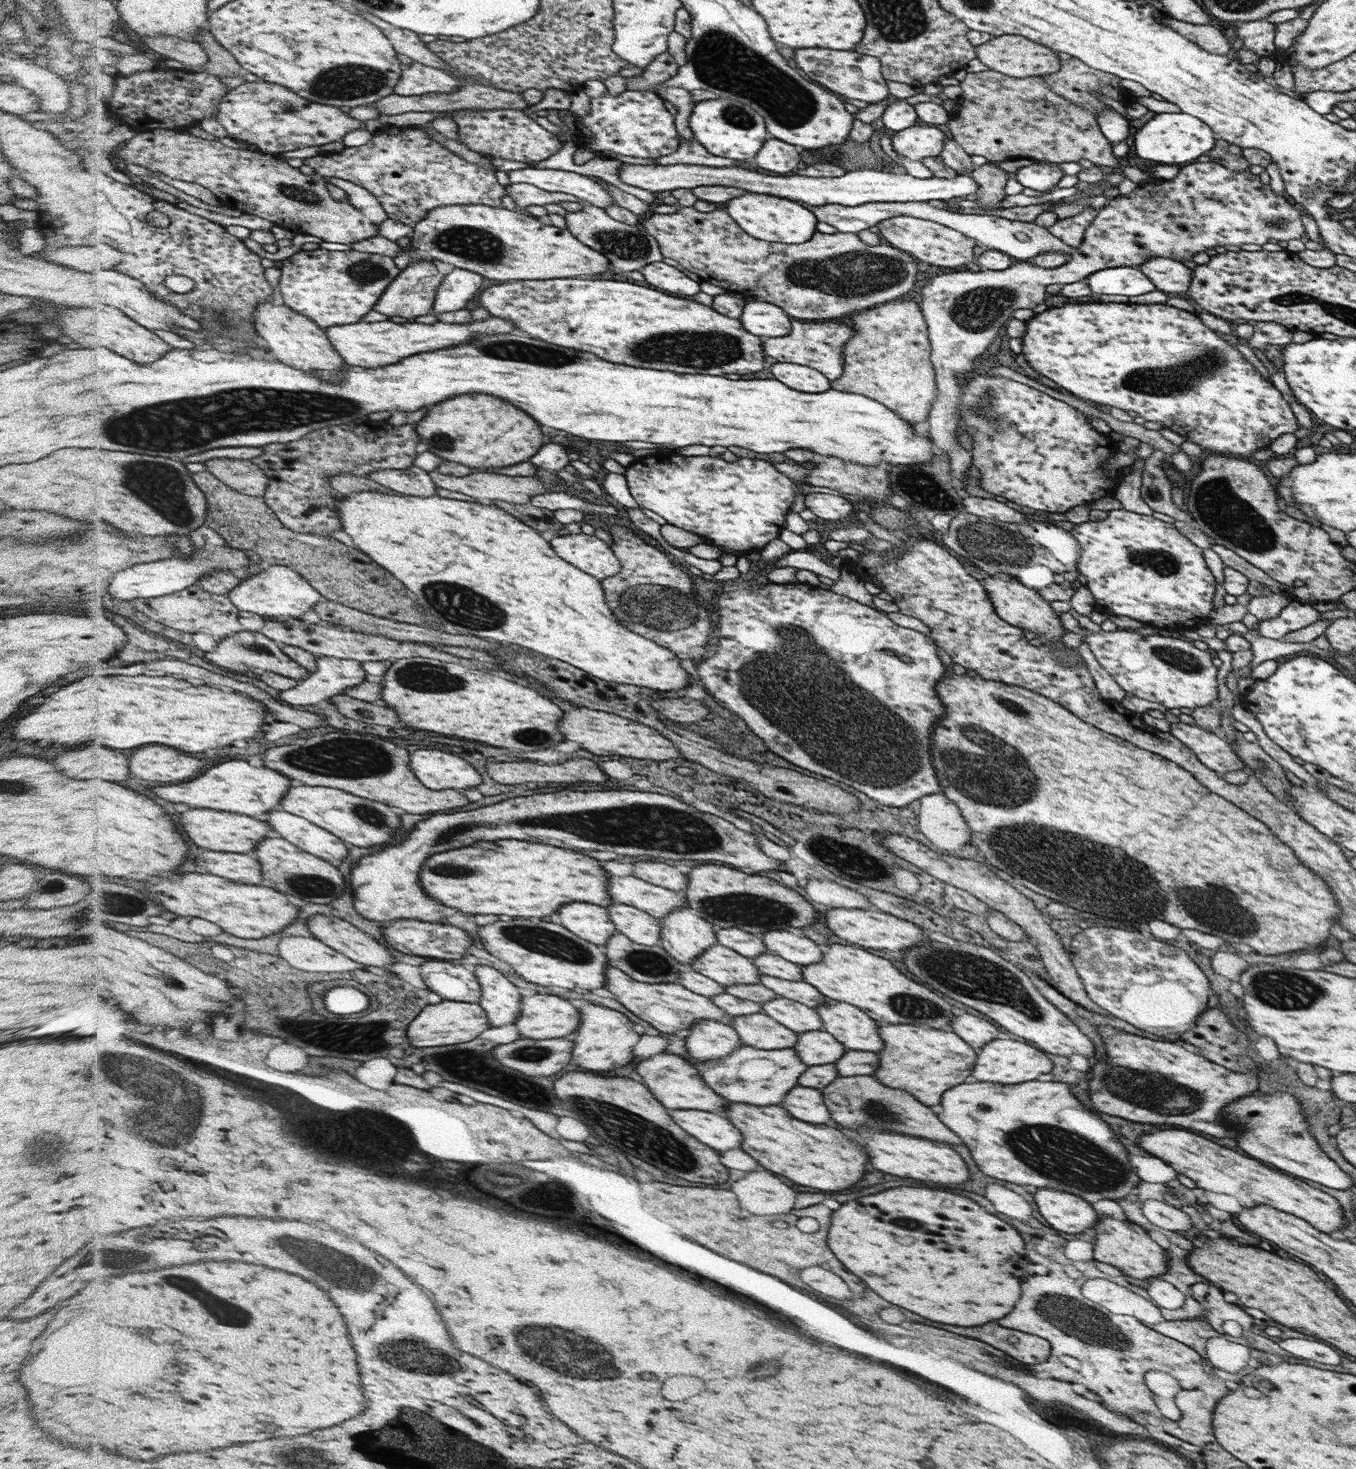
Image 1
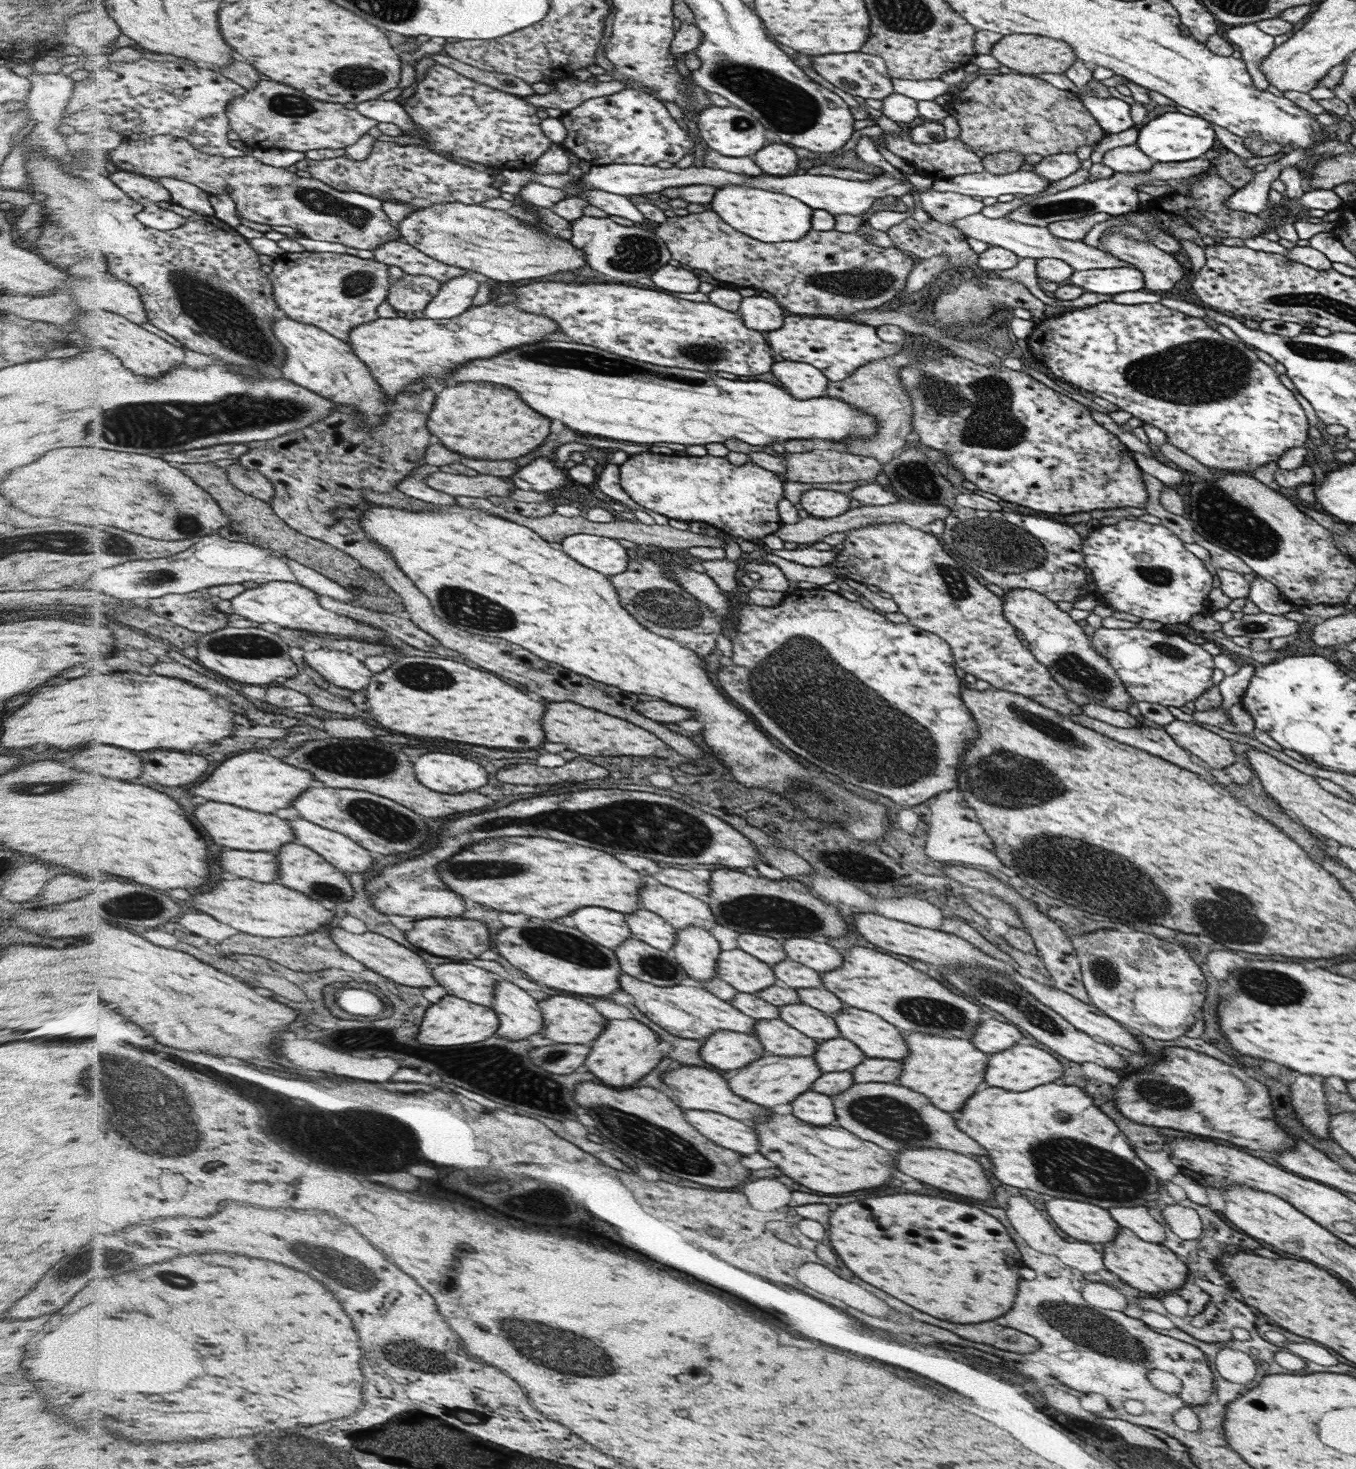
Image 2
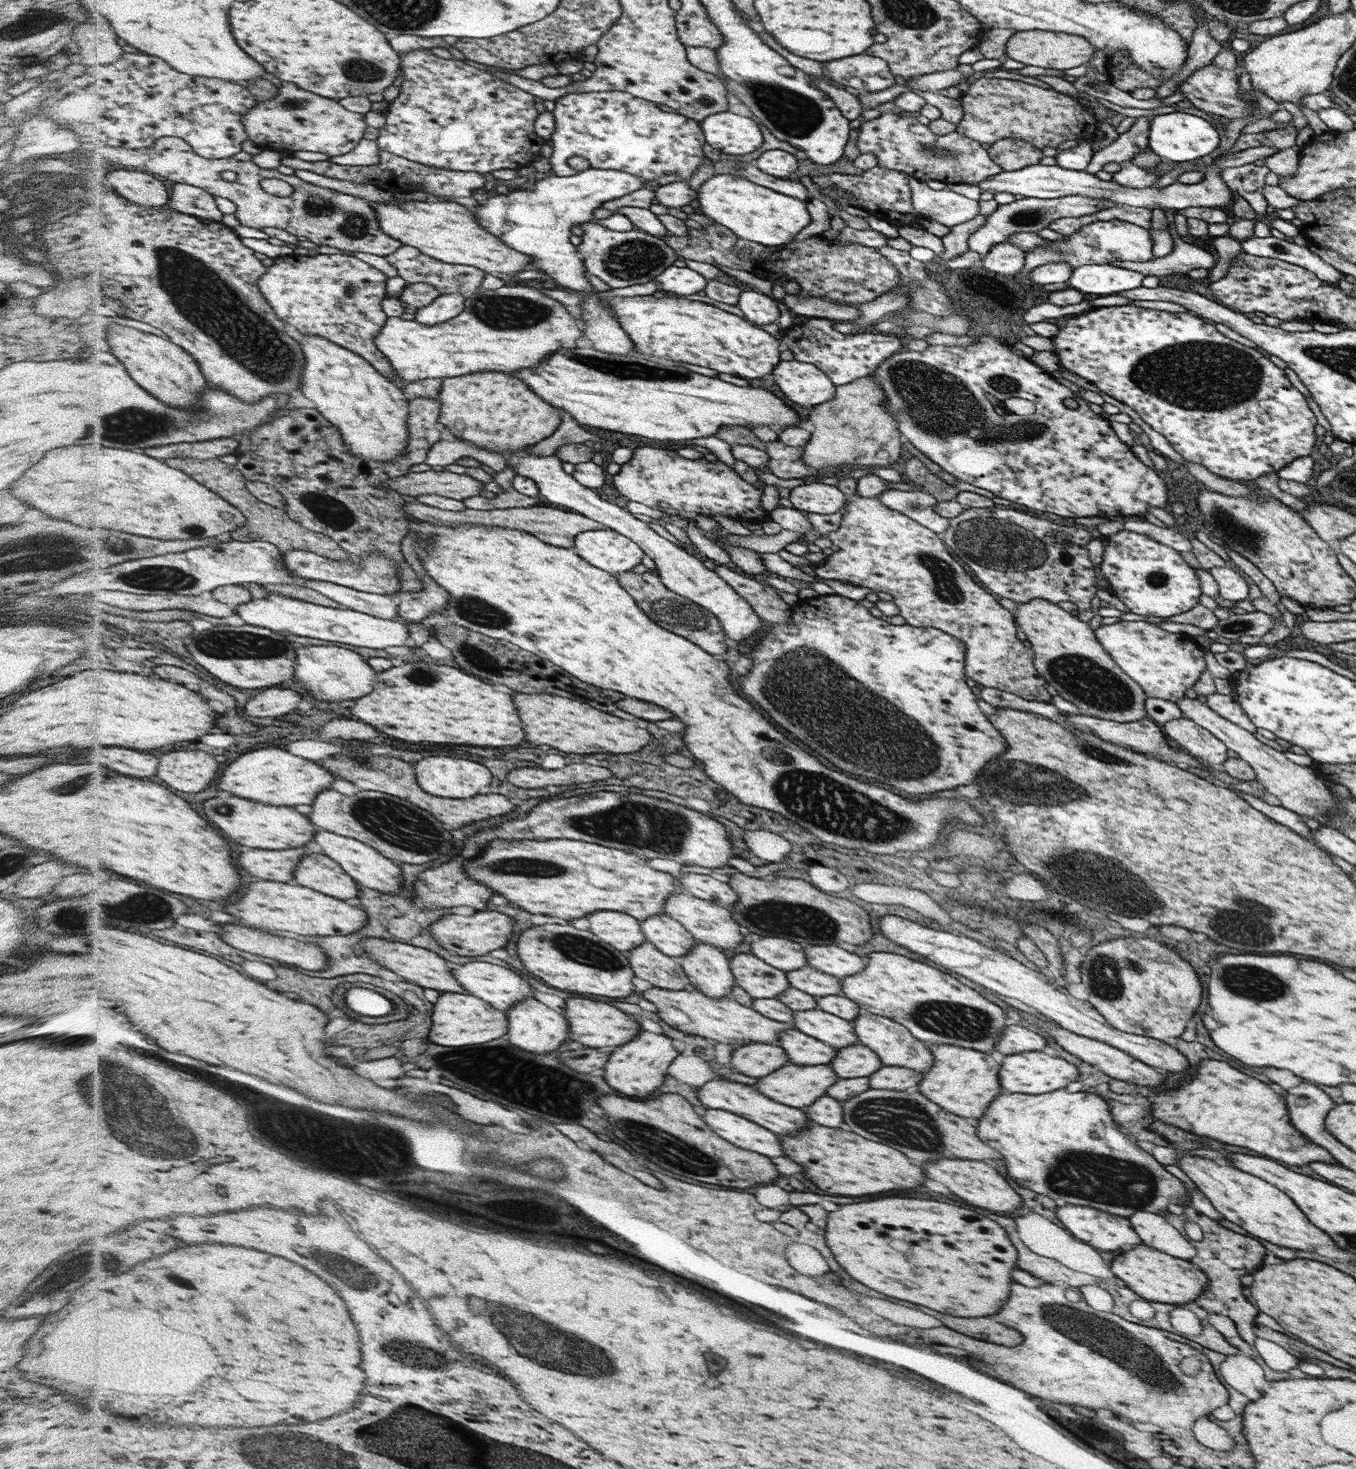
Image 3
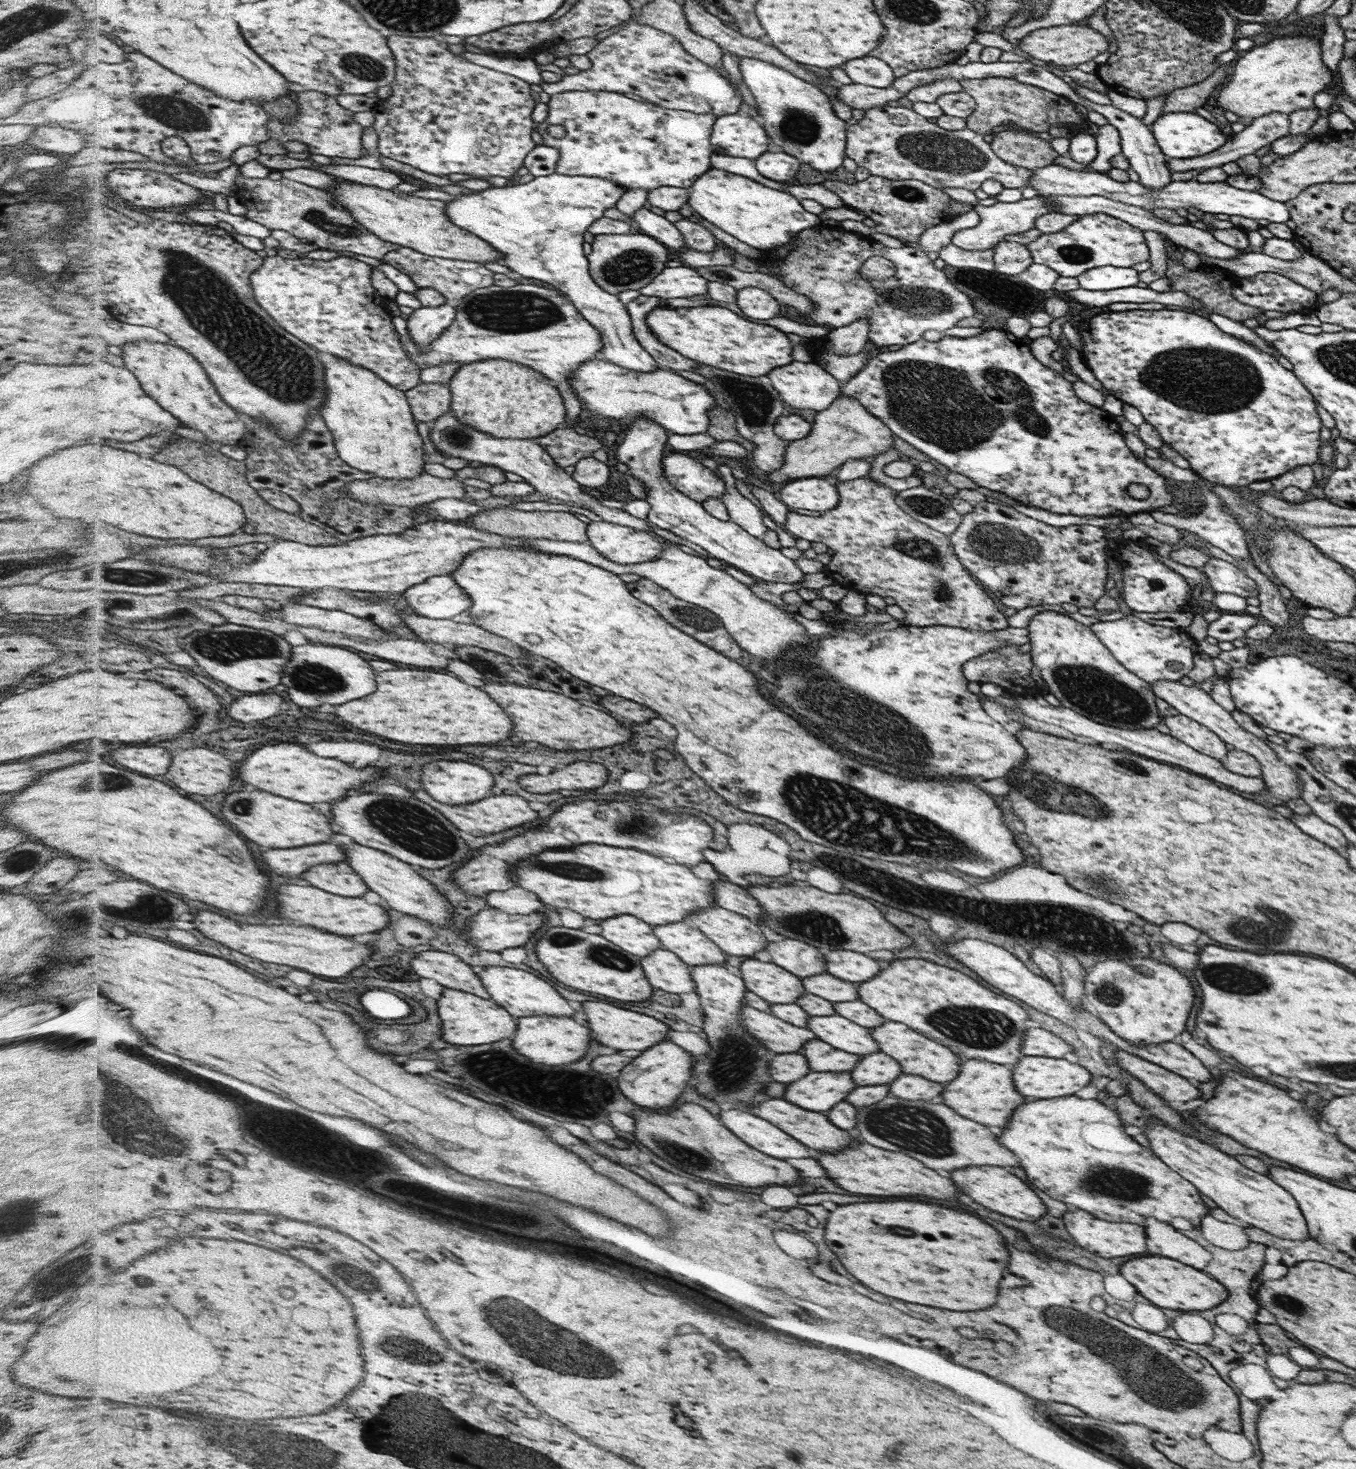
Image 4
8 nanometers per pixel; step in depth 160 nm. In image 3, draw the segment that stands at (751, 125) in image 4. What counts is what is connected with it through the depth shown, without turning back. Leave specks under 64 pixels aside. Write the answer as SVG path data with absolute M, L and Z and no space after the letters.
M730 110L711 114L701 121L708 144L724 154L742 156L762 146L762 132L755 119Z

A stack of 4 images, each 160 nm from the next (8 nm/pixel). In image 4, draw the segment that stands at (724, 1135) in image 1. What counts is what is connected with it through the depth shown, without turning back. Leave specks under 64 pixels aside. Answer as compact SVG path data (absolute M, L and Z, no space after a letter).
M723 1107L719 1119L738 1138L756 1146L756 1150L764 1150L764 1154L772 1154L772 1158L788 1160L788 1158L810 1158L812 1150L784 1134L780 1127L774 1126L767 1119L740 1109Z

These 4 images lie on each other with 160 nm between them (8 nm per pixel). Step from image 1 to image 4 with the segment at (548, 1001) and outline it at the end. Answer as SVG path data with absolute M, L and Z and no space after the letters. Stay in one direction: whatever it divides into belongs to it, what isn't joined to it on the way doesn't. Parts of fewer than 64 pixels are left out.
M582 1002L582 1008L588 1018L588 1028L592 1030L592 1040L616 1050L646 1050L656 1042L666 1040L666 1034L671 1030L668 1025L652 1016L624 1010L606 1002Z

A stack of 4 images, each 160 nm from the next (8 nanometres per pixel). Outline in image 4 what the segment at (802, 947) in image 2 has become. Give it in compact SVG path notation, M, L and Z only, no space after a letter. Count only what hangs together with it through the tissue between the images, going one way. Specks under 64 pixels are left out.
M853 950L825 951L825 972L838 978L861 983L869 981L880 972L880 964L875 958L868 958L864 953Z

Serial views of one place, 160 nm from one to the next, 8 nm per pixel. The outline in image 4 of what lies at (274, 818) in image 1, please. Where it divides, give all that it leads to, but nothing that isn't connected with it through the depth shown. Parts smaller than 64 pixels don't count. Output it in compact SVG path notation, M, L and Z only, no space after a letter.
M360 843L344 844L343 850L346 850L345 860L352 862L351 867L356 874L363 878L370 890L380 894L390 908L438 926L449 926L454 912L453 904L448 901L445 894L438 892L432 883L424 879L417 868L385 852L362 846Z

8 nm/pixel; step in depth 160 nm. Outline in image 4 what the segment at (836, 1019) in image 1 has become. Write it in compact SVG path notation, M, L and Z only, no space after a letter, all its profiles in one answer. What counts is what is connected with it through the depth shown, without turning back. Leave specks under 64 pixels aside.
M884 1021L880 1026L870 1029L875 1041L879 1043L879 1051L895 1058L903 1067L904 1074L913 1074L931 1080L947 1083L953 1081L960 1072L961 1057L943 1043L938 1043L926 1035L919 1034L901 1022Z

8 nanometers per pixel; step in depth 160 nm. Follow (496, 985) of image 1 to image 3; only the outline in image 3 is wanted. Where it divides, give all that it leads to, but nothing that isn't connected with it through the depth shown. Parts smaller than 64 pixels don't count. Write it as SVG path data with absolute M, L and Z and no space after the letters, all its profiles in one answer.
M526 997L525 999L515 1002L506 1012L507 1018L510 1020L510 1028L505 1034L510 1044L528 1050L528 1052L554 1052L566 1038L568 1038L568 1024L566 1020L550 1010L548 1006L534 1000L534 997Z

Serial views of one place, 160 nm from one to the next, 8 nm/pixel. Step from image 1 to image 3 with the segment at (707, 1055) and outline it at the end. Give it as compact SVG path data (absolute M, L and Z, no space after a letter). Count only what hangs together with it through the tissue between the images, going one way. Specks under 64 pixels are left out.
M747 1042L738 1046L734 1044L730 1067L736 1073L759 1079L788 1063L792 1062L781 1046Z

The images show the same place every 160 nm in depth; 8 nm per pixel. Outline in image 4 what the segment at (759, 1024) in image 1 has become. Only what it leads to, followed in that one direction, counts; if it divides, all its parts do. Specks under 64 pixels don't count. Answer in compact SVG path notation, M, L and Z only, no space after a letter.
M820 1039L808 1041L800 1053L807 1058L808 1066L814 1072L850 1072L855 1068L856 1063L861 1061L860 1055L850 1054L845 1050L838 1050Z

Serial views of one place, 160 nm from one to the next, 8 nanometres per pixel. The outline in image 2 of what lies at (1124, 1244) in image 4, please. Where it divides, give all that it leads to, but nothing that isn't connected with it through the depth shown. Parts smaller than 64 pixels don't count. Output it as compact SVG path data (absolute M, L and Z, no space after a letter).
M1053 1198L1046 1202L1045 1212L1072 1239L1097 1247L1114 1240L1122 1227L1112 1218L1109 1209L1067 1198Z

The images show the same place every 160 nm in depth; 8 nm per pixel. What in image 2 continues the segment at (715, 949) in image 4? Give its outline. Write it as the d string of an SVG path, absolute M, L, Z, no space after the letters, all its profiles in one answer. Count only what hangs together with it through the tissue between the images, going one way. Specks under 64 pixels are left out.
M645 909L625 914L632 936L662 952L672 952L675 945L676 928L654 911Z

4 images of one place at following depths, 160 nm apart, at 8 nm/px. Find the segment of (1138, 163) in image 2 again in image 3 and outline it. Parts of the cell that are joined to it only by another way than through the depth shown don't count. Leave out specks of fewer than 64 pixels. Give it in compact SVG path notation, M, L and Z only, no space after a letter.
M1139 117L1130 130L1121 134L1115 142L1092 155L1092 160L1083 170L1095 174L1110 162L1130 163L1143 150L1149 148L1149 126L1154 117Z

